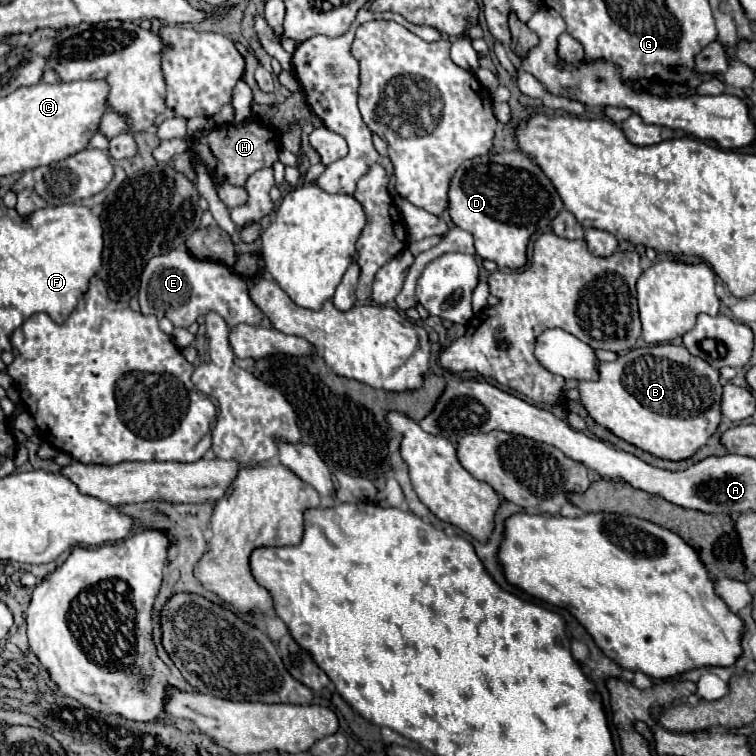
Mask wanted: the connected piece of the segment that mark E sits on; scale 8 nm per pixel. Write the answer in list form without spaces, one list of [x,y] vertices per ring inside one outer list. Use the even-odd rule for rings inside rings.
[[[169,252],[167,256],[155,256],[149,260],[141,274],[139,304],[143,314],[153,314],[157,318],[169,318],[173,326],[187,328],[197,316],[207,312],[217,312],[227,322],[229,330],[237,324],[261,324],[265,318],[259,306],[249,296],[249,282],[237,276],[223,264],[211,264],[211,260],[195,260],[189,252]]]

